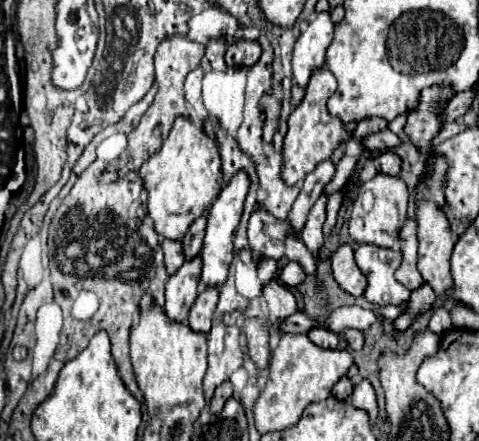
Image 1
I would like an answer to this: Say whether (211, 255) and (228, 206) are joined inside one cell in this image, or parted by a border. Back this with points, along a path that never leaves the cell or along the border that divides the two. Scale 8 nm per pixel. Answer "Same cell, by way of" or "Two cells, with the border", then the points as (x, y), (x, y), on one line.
Same cell, by way of (224, 230)

